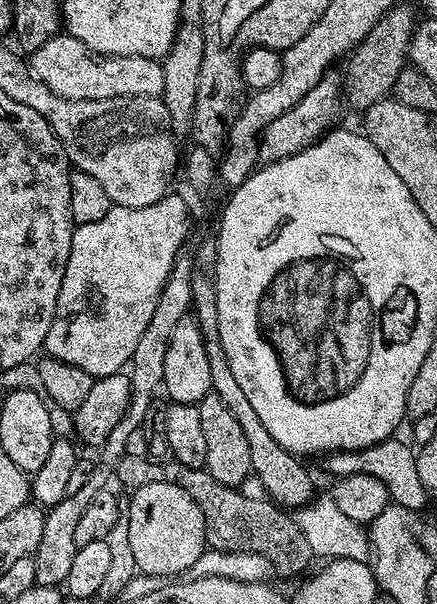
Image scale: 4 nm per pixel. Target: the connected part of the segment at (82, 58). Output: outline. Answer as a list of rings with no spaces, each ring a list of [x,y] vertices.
[[[58,34],[30,56],[30,71],[54,94],[67,100],[97,100],[119,96],[160,96],[164,90],[164,65],[141,56],[98,56],[78,38]]]

